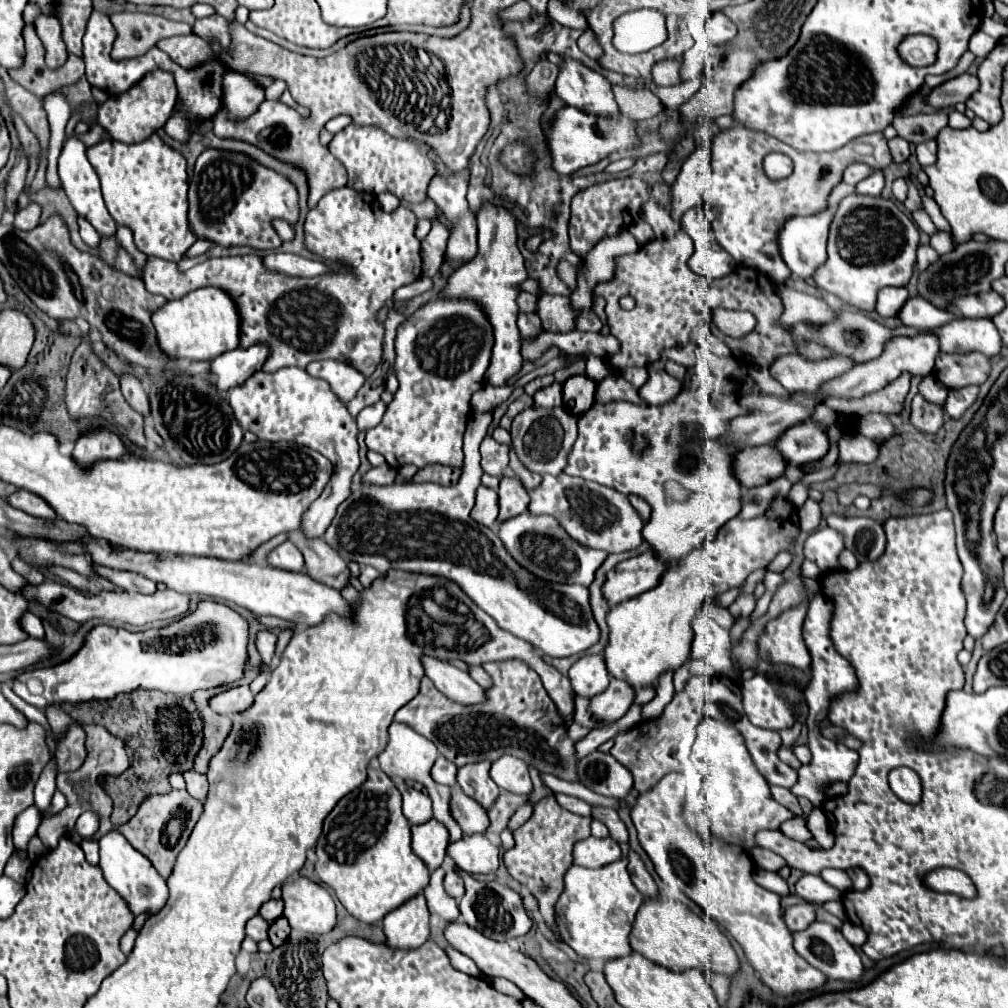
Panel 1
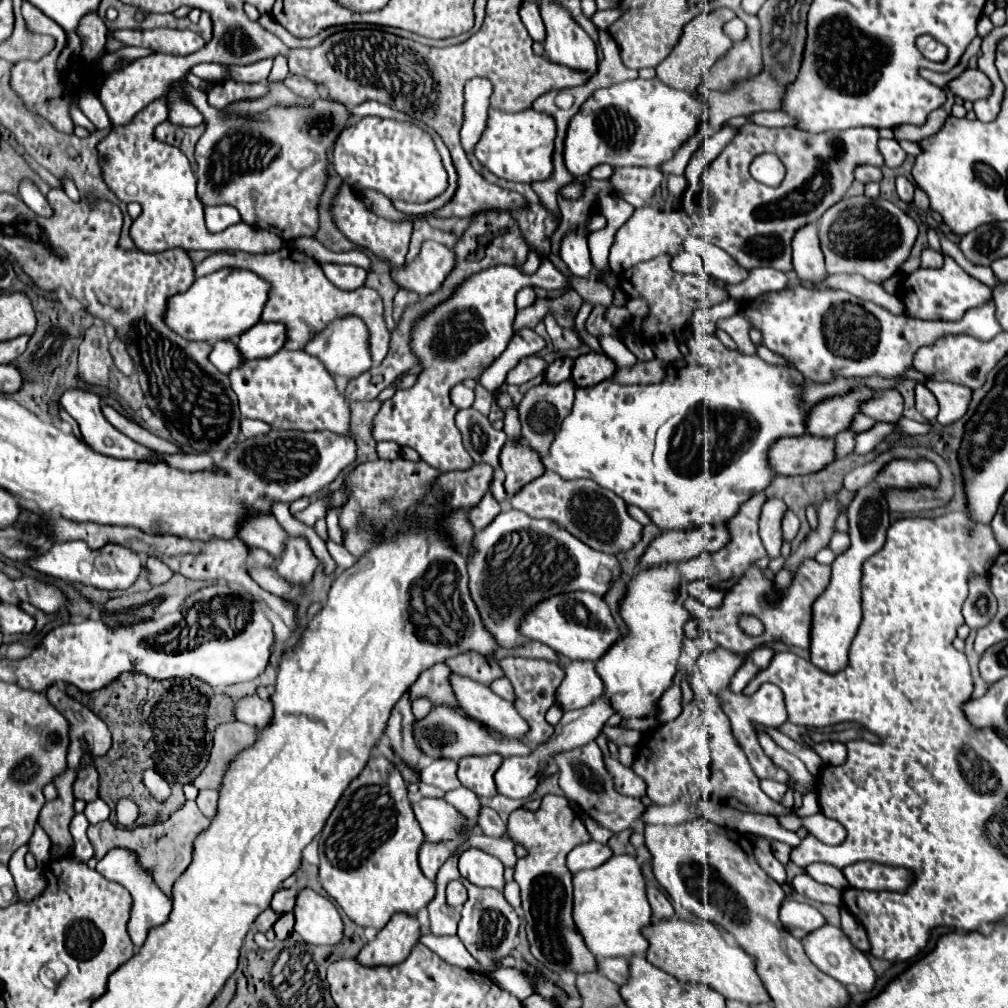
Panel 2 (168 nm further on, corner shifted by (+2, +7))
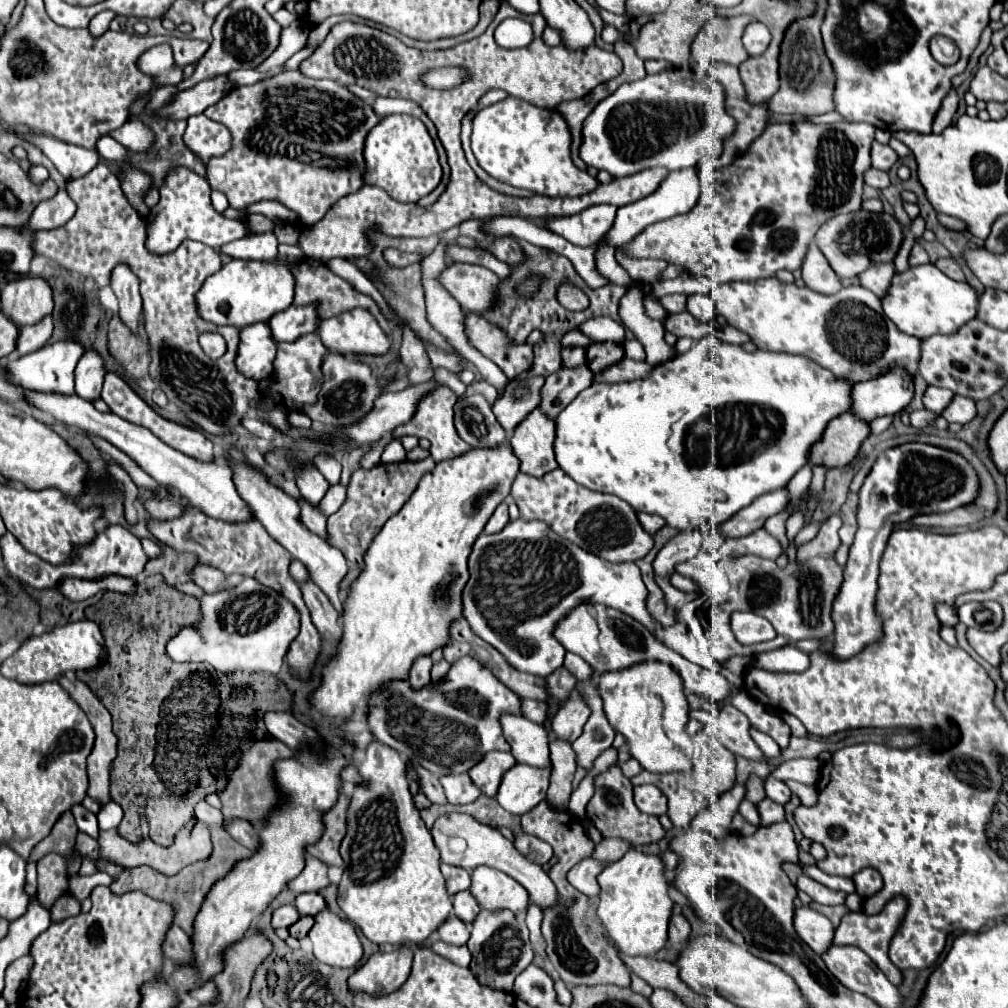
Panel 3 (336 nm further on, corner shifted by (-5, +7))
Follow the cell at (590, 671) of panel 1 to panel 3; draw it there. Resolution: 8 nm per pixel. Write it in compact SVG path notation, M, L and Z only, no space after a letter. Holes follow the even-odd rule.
M573 691L565 705L553 715L551 719L551 733L555 735L553 739L559 741L567 741L573 743L581 733L583 733L583 725L587 723L591 711L585 705L585 701Z

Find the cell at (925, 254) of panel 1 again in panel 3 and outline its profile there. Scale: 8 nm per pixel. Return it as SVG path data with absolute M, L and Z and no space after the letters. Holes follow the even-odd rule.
M939 259L935 265L937 265L947 277L951 277L951 279L955 279L955 281L965 281L965 275L963 275L963 271L961 271L961 267L957 265L955 259Z

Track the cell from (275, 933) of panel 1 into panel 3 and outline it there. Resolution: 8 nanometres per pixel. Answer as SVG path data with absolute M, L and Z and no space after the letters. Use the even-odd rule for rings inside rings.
M301 917L289 931L291 931L291 935L293 937L297 937L297 939L303 939L309 931L311 931L311 927L315 925L315 919L313 917Z

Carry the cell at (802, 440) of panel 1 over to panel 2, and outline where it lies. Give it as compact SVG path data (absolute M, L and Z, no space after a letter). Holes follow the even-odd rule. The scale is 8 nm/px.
M860 389L814 405L806 415L808 435L836 437L840 431L848 429L852 417L858 413L858 405L870 397L876 397L876 393L870 389Z

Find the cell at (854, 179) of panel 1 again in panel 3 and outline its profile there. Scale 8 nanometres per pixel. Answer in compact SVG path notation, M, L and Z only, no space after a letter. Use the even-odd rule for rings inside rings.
M869 169L869 171L865 171L865 183L875 189L885 189L885 187L889 187L889 175L879 169Z

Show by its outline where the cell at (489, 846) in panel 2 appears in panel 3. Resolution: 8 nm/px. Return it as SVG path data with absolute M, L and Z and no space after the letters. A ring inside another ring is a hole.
M451 915L441 927L439 927L439 935L441 935L441 941L447 943L447 945L455 945L455 947L461 947L467 943L469 939L469 929L467 925L457 919L455 915Z

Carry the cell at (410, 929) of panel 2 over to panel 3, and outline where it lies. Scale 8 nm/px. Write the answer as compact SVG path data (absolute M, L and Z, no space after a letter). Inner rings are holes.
M401 947L391 953L377 953L349 977L349 993L389 995L397 991L411 973L413 953Z

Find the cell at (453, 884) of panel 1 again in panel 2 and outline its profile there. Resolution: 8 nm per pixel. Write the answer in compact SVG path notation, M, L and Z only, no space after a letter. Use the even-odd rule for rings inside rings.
M450 881L448 887L446 887L446 901L452 905L452 907L458 907L466 901L466 887L460 883L460 881Z

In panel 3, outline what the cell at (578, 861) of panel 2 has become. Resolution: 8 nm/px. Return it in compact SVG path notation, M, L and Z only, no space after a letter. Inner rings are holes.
M587 857L587 859L583 859L581 863L577 863L577 865L569 871L567 879L569 879L569 883L571 883L577 891L581 891L581 893L587 895L591 901L595 901L595 899L599 899L597 875L599 875L601 871L603 871L603 865L601 865L599 861L595 861L593 857Z

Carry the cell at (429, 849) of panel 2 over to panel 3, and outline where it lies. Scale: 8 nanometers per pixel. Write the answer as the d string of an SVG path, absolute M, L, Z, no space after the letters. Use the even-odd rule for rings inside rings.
M441 865L441 873L447 881L447 891L449 895L455 895L459 891L467 891L471 887L471 875L461 869L461 867L451 867L451 865Z

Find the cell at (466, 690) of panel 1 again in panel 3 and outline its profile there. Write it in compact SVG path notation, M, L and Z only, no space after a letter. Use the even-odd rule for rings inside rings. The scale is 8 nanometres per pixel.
M515 715L501 717L503 733L511 745L511 753L519 763L547 769L551 767L549 759L549 733L545 727Z

